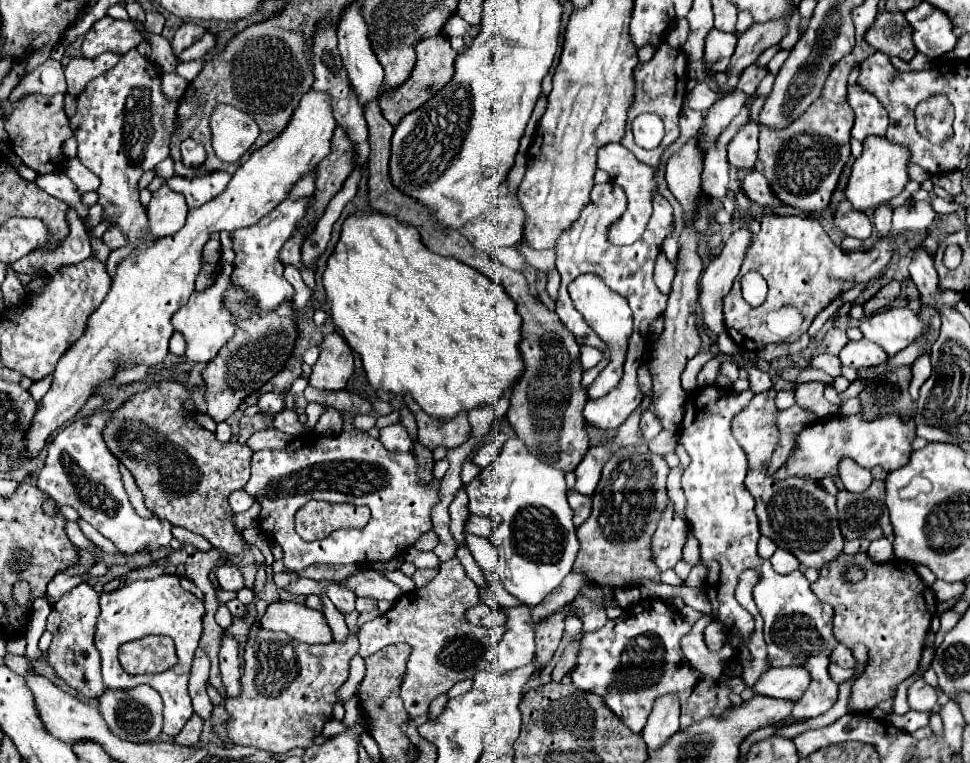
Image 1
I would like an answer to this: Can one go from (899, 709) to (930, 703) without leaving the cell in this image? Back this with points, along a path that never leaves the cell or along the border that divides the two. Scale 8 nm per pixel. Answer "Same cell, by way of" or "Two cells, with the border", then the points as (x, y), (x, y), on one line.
Two cells, with the border (909, 710), (909, 705), (907, 702), (907, 690), (908, 687), (912, 683), (914, 683), (914, 681), (916, 681), (916, 677)

